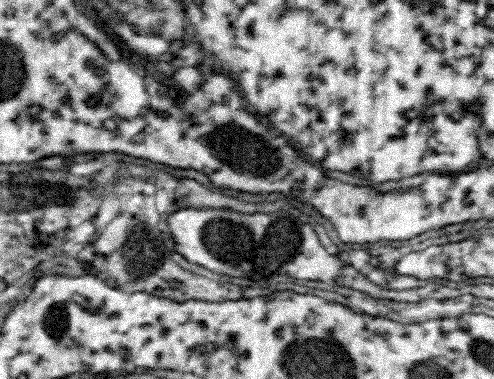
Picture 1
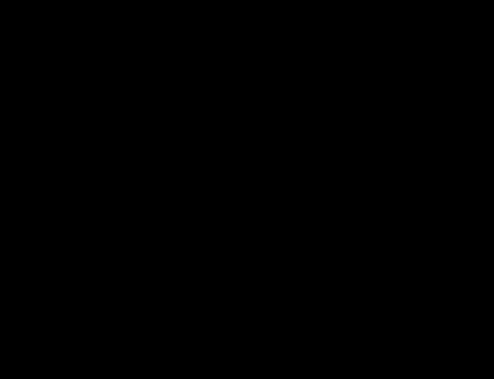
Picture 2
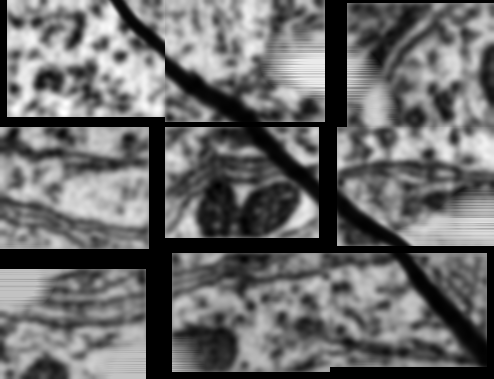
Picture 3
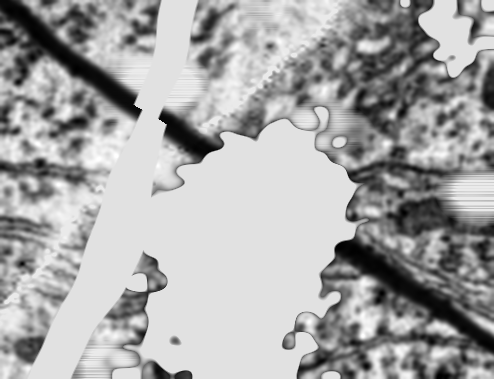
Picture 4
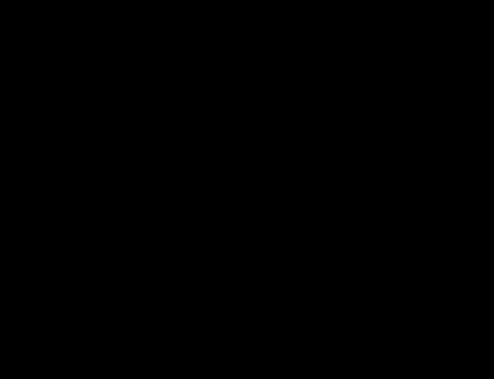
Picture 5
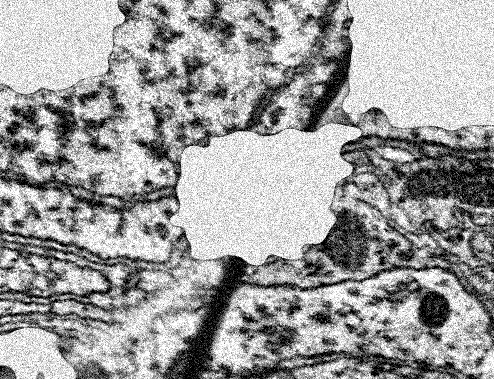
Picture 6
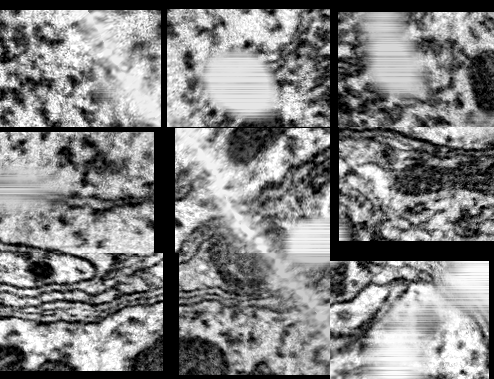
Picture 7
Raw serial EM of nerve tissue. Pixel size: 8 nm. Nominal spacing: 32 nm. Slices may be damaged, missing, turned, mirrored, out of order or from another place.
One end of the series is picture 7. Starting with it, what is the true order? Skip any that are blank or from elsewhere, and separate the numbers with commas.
7, 4, 6, 1, 3

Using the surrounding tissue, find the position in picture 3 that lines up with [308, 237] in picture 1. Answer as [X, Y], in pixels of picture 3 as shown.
[190, 213]

